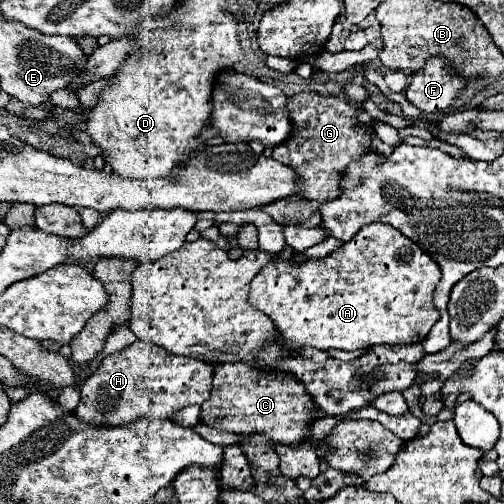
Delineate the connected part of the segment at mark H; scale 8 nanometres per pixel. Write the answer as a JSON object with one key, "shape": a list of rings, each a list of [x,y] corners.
{"shape":[[[137,339],[131,347],[125,347],[123,351],[117,351],[113,355],[107,355],[99,369],[83,383],[81,387],[81,401],[75,409],[75,415],[85,423],[97,423],[97,425],[123,425],[131,419],[137,419],[137,415],[151,415],[151,417],[171,417],[171,413],[189,407],[189,405],[201,405],[207,401],[207,395],[211,393],[211,381],[213,381],[213,367],[205,361],[173,355],[167,349],[155,345],[155,343],[143,343]]]}

